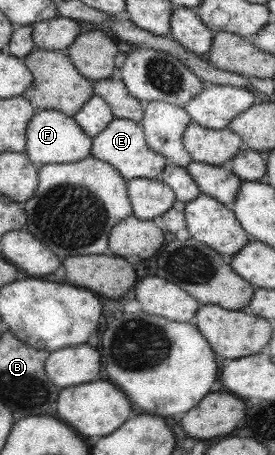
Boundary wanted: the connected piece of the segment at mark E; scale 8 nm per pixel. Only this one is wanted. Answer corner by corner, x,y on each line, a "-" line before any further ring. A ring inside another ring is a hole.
114,118
91,141
90,155
109,163
125,180
132,178
156,179
167,159
150,150
144,139
141,125
129,119

